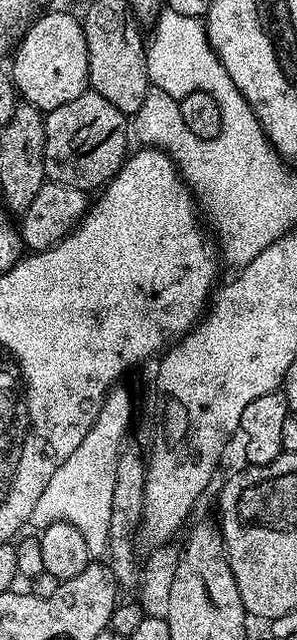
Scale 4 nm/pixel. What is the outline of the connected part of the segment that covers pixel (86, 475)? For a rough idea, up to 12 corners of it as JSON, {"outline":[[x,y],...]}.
{"outline":[[117,385],[54,469],[31,526],[69,523],[107,552],[132,395]]}

